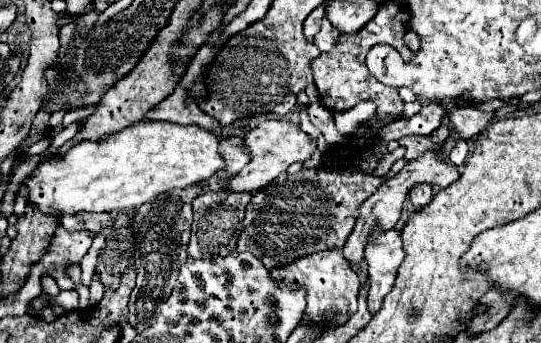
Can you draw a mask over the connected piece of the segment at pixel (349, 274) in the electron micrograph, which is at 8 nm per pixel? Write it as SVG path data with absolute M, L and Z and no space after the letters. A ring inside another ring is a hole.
M331 248L331 250L301 256L295 262L273 268L271 276L283 278L289 286L305 286L307 314L303 322L325 322L325 326L329 326L333 322L345 322L357 310L357 294L361 288L361 280L359 274L353 270L351 262L343 256L341 248Z

